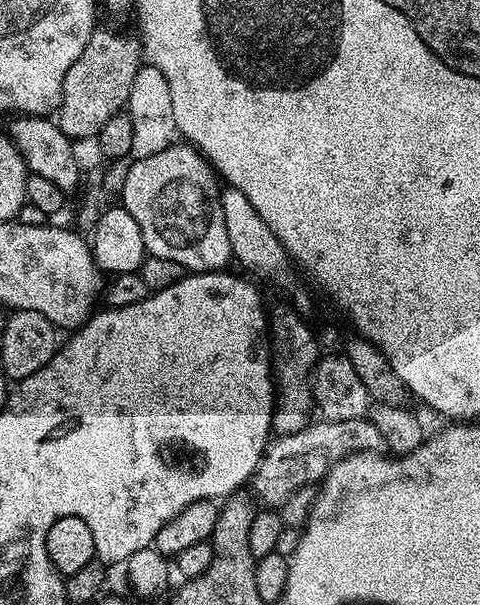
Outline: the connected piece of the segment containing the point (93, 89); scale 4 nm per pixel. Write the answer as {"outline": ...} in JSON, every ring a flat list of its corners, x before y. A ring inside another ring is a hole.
{"outline":[[96,28,85,51,77,55,77,63,65,71,63,90,57,110,57,124,66,137,76,142,86,137,98,138,101,127,113,119,126,106,133,95,135,76,141,66,141,42,138,36,126,37,111,29],[79,140,79,141,78,141]]}

